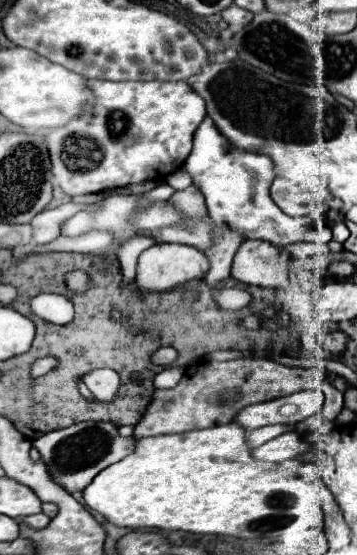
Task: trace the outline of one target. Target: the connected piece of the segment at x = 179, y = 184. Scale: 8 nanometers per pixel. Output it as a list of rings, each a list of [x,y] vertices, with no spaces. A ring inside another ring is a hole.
[[[181,167],[166,178],[167,183],[176,191],[184,190],[192,184],[192,179],[186,170]]]

